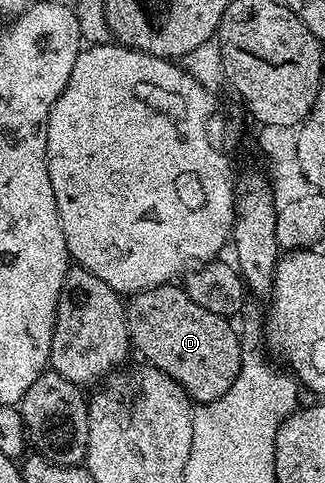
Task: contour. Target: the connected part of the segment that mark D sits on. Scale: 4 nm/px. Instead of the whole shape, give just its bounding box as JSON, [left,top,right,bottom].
[125,283,242,404]

